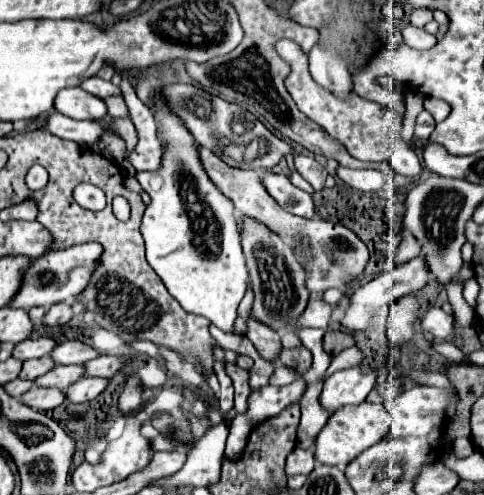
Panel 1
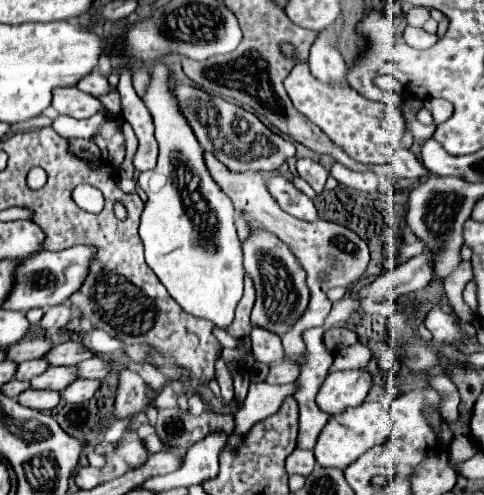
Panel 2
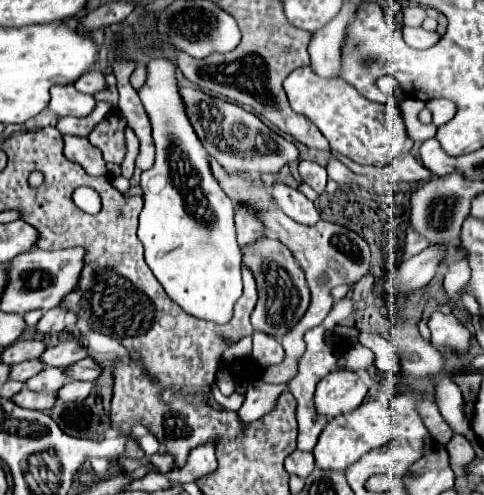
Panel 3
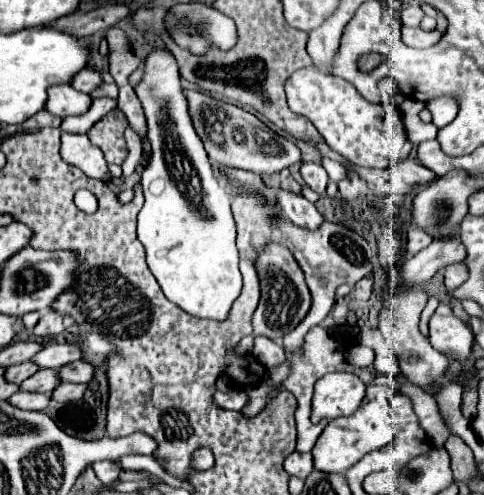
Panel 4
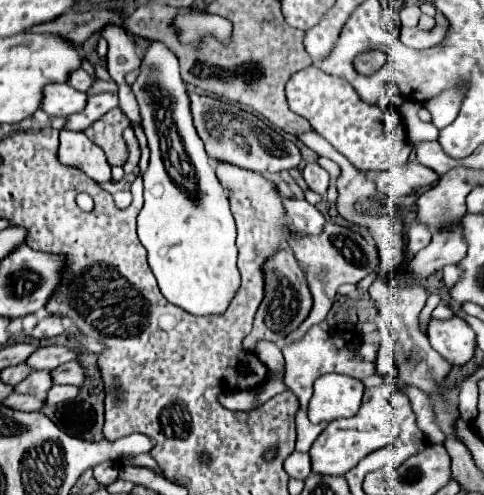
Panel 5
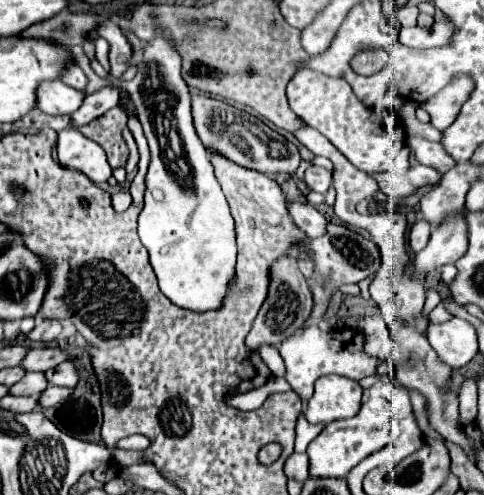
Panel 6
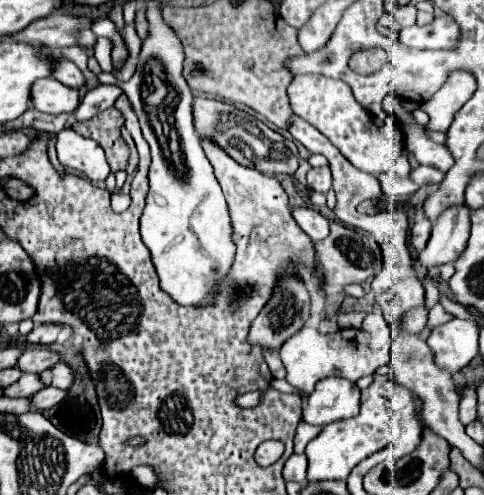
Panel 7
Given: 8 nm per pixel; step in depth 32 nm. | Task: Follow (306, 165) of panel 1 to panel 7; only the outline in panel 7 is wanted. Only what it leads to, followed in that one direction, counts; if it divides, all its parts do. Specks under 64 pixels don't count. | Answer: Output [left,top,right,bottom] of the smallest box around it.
[308,166,332,194]

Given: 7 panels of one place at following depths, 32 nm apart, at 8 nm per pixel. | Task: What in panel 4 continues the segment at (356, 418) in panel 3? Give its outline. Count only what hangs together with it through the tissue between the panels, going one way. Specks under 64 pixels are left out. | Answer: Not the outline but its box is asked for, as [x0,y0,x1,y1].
[312,400,402,474]

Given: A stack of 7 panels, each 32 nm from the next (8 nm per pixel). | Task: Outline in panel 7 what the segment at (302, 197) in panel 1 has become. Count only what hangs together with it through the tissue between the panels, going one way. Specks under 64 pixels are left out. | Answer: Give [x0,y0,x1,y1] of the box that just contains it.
[292,208,330,242]

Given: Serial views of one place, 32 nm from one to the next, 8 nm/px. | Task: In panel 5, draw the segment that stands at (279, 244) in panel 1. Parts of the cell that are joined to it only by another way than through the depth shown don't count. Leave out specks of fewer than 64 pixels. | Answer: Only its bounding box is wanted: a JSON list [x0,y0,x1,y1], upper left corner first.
[244,250,312,350]

